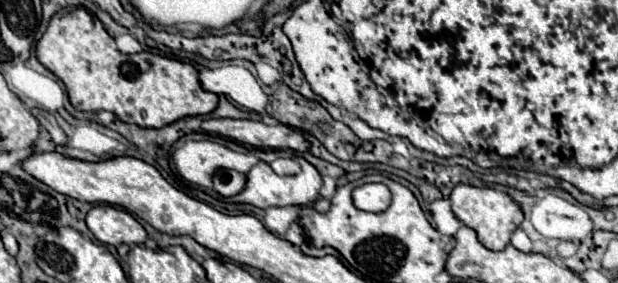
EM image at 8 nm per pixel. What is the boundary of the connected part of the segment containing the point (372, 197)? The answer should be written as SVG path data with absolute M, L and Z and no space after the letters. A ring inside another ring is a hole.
M364 184L352 192L354 206L368 212L382 212L390 204L390 194L384 184Z

